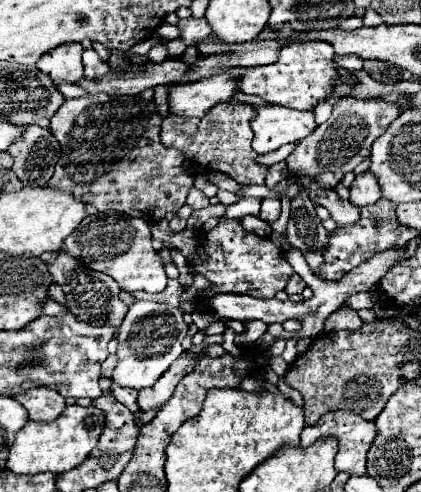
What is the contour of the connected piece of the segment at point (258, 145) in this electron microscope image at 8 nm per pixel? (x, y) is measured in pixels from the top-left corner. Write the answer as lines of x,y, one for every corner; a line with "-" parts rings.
262,106
256,108
256,116
252,118
254,142
252,148
258,154
266,154
278,150
284,144
294,144
314,132
314,112
306,110
290,110
282,106

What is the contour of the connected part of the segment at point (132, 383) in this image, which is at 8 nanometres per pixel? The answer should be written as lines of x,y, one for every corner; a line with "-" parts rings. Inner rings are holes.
134,302
118,328
118,366
112,374
112,382
142,390
154,386
154,382
170,368
170,364
184,352
182,338
188,326
184,324
182,310
158,302

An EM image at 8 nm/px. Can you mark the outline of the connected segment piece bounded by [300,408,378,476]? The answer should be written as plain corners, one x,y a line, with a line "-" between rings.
344,408
344,410
334,410
334,412
324,414
324,416
318,420
318,424
306,426
306,428
302,430
300,444
302,444
302,448
306,448
306,446
314,444
314,440
318,440
318,438
328,438
328,436
334,436
334,438
338,438
338,442
340,442
336,470
338,470
338,472
344,470
344,472
358,474
358,476
366,474
366,454
368,454
374,438
378,436
378,430
376,430
374,422
368,422
368,420
360,418
360,414
356,414
356,412
352,412
352,410
346,410
346,408

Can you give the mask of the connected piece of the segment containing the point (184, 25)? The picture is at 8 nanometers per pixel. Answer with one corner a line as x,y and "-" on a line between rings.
186,18
186,20
180,20
180,22
178,22
178,28
180,28
180,32
182,32
180,38
182,38
188,46
206,40
206,38
212,34
212,28
210,28
210,24
208,24
206,18

